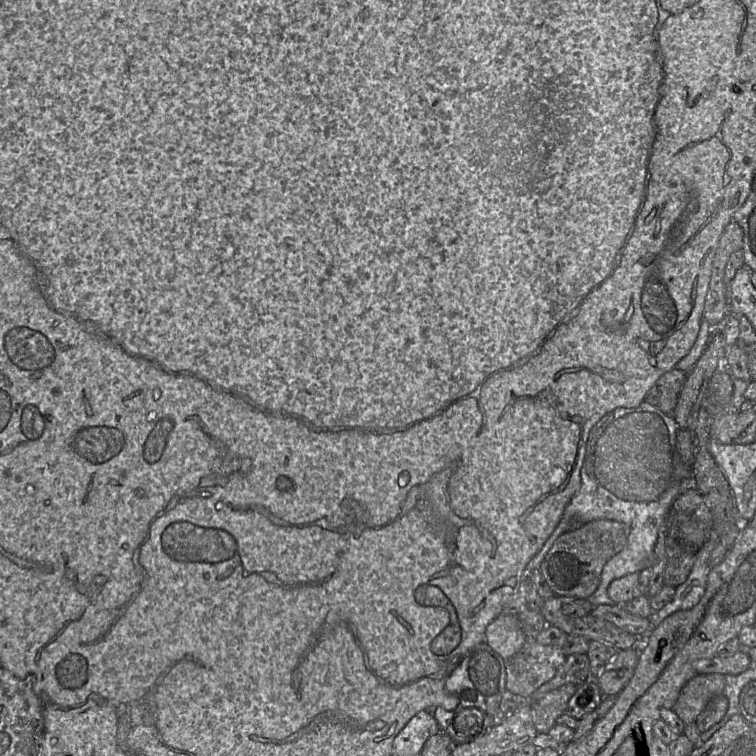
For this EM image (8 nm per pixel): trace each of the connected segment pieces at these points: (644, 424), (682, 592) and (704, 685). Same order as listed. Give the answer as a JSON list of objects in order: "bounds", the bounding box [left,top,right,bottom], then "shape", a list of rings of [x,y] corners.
[{"bounds":[527,401,693,606],"shape":[[[645,401],[637,407],[619,407],[605,415],[588,435],[580,471],[580,488],[565,507],[562,518],[553,533],[529,561],[527,573],[540,566],[556,539],[565,532],[576,530],[594,520],[607,519],[622,522],[630,529],[626,545],[604,565],[597,589],[587,598],[592,606],[615,604],[607,592],[610,582],[653,566],[658,531],[662,525],[666,524],[670,509],[677,497],[693,486],[692,466],[683,464],[676,451],[676,434],[677,422],[673,414],[666,414]]]},{"bounds":[648,534,717,631],"shape":[[[712,534],[697,552],[687,580],[676,587],[676,593],[672,601],[661,610],[652,612],[648,617],[651,631],[669,615],[680,610],[691,609],[701,600],[706,590],[708,574],[712,569],[709,566],[709,557],[716,546],[716,542],[717,536]]]},{"bounds":[673,673,724,724],"shape":[[[718,673],[698,674],[690,679],[681,689],[673,711],[685,724],[695,722],[708,702],[723,694],[724,676]]]}]

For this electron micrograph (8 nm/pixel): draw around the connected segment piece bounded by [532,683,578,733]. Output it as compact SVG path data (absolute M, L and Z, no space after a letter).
M565 684L547 692L532 702L532 717L538 733L547 733L561 716L578 685Z

